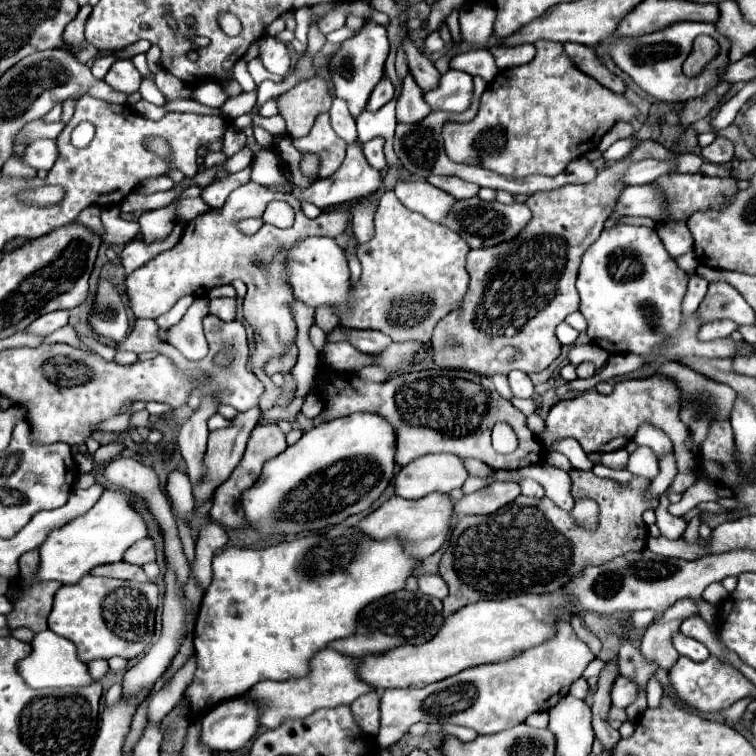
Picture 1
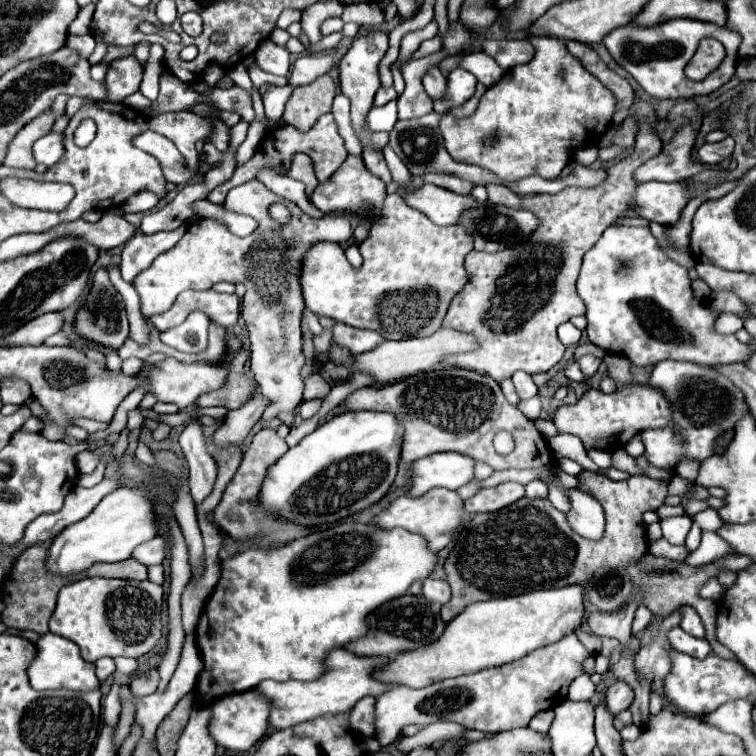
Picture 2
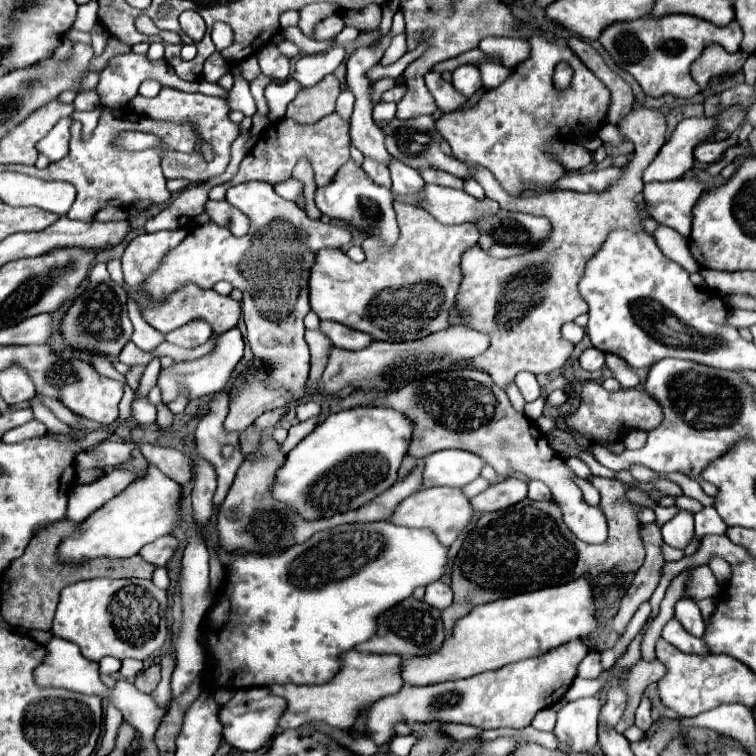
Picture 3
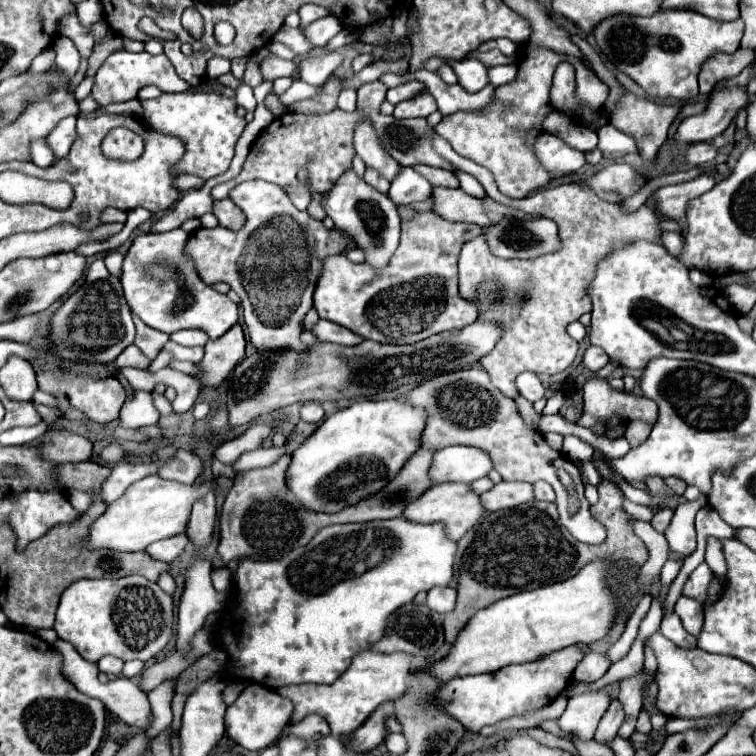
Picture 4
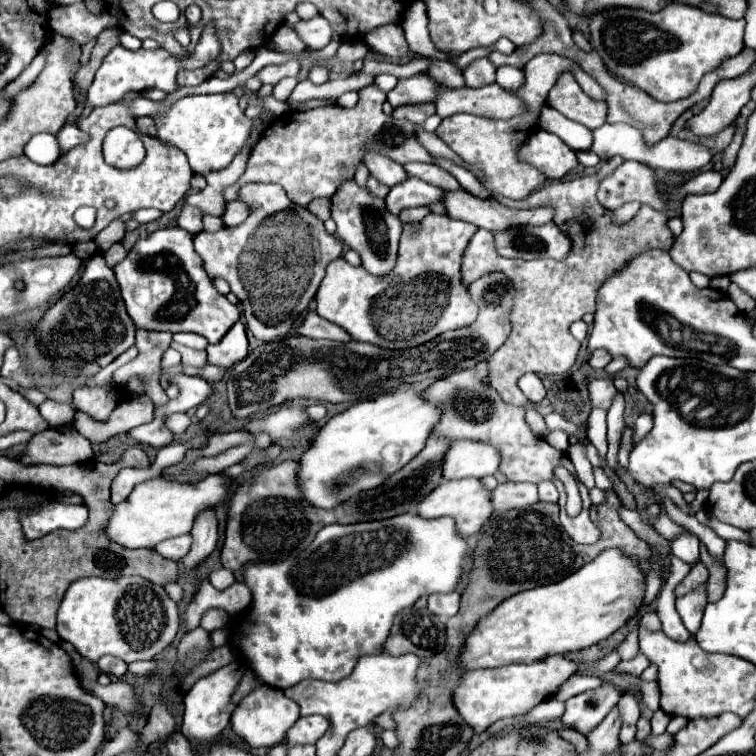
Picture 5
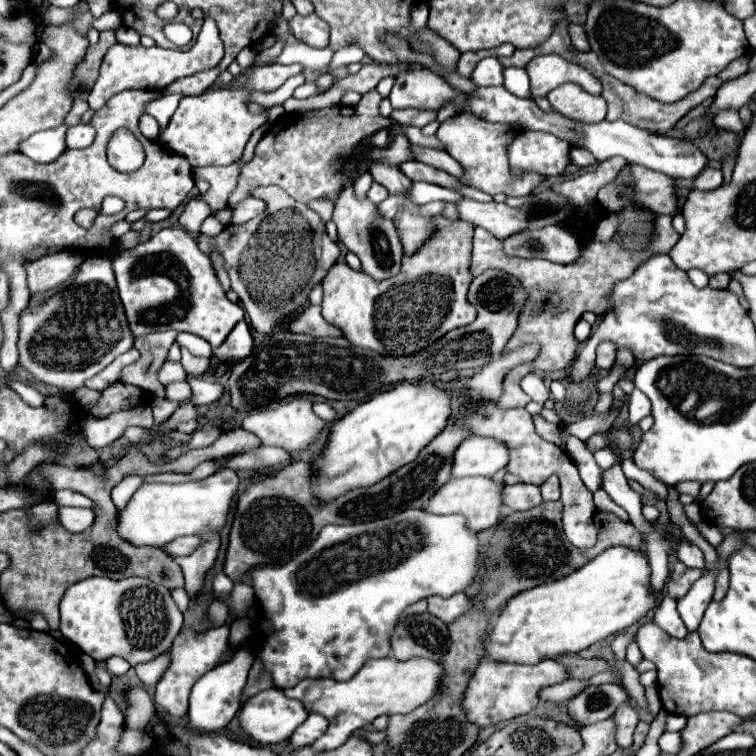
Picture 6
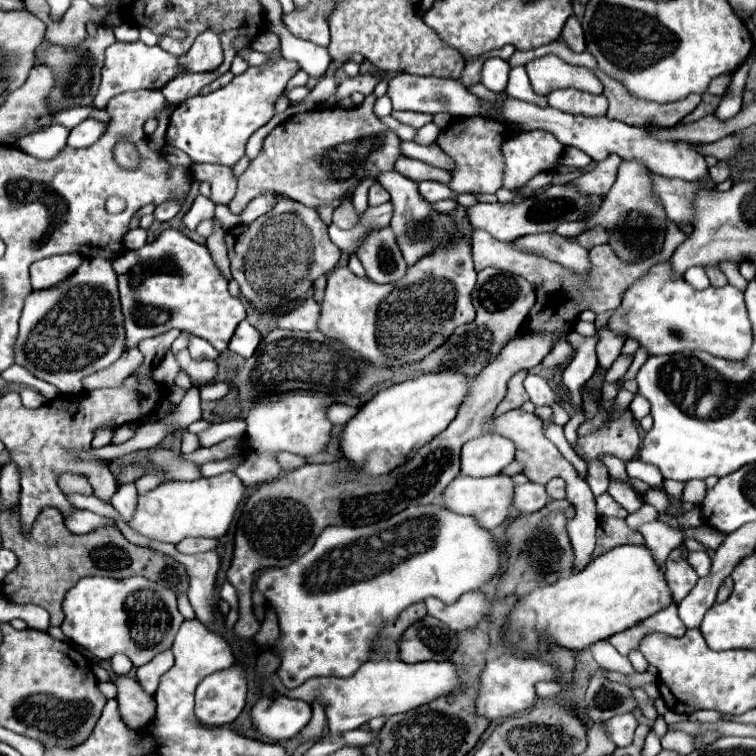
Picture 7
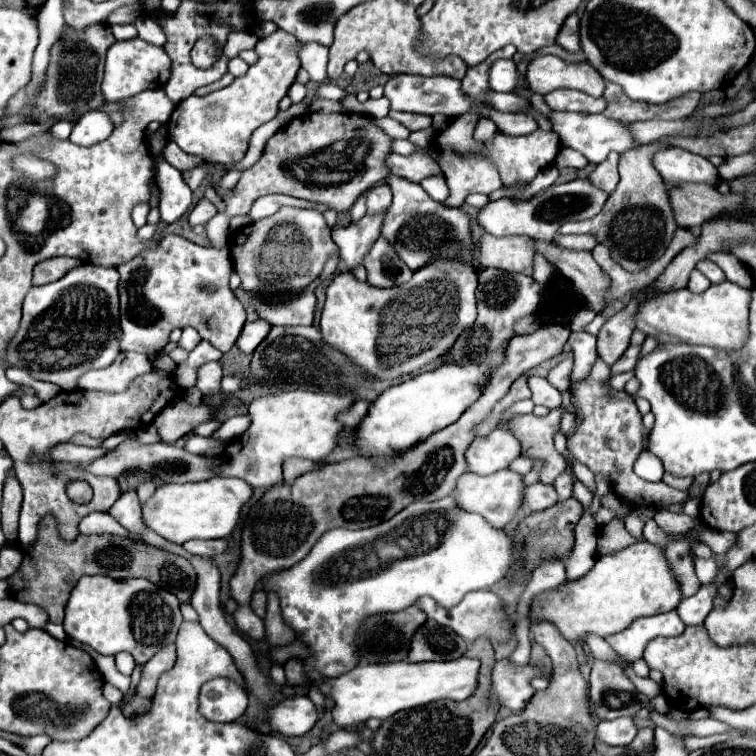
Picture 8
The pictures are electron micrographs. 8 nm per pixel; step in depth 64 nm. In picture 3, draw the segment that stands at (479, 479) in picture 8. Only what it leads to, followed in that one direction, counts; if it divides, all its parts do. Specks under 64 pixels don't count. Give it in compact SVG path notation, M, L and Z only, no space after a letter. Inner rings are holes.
M436 486L436 488L424 488L410 498L406 498L398 508L396 514L390 518L390 522L396 522L400 526L412 526L412 528L432 528L436 530L436 536L444 546L450 546L458 534L470 524L474 516L470 498L462 492L462 488L450 488L450 486Z

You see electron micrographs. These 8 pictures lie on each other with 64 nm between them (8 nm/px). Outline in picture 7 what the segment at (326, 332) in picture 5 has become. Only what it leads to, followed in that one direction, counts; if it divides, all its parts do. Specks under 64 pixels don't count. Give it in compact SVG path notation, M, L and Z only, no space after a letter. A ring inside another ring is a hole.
M310 296L298 306L294 306L290 312L274 316L278 328L286 330L316 330L320 318L320 304Z

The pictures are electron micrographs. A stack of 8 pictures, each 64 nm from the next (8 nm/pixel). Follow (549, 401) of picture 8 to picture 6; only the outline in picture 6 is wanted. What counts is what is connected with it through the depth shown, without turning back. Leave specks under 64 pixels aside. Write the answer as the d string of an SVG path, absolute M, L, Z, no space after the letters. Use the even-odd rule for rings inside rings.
M528 374L524 380L522 380L522 390L538 404L544 404L548 398L550 398L550 390L546 388L546 384L542 382L540 376L536 374Z

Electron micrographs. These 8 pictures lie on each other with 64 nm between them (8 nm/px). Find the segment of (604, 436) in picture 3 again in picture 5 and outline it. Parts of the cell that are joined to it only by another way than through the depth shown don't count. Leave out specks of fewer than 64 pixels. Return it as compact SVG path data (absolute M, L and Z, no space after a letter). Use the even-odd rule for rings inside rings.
M596 378L590 382L592 406L600 406L608 410L614 400L614 394L616 394L616 388L612 384L612 378Z

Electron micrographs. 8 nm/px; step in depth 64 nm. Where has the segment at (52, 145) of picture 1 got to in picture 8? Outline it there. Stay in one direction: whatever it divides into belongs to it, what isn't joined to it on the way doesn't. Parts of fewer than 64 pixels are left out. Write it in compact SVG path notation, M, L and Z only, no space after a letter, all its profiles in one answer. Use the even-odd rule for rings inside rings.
M88 112L84 114L76 124L70 134L70 140L80 144L80 146L92 146L98 142L104 142L114 130L114 122L106 112Z

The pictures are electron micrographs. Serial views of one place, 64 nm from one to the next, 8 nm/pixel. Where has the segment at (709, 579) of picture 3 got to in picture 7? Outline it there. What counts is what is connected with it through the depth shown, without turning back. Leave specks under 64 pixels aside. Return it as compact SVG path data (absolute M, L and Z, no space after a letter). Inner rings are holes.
M686 558L678 560L666 560L666 578L674 596L674 602L678 604L688 592L696 586L698 574L692 570L692 566L686 562Z

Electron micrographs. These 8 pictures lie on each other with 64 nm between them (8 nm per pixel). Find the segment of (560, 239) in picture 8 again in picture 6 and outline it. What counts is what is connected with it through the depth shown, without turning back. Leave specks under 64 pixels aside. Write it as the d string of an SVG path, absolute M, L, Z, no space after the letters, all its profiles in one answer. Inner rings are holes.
M612 213L606 220L600 220L598 226L596 226L596 240L600 240L600 242L610 240L614 236L614 232L616 232L618 218L620 217L616 213Z

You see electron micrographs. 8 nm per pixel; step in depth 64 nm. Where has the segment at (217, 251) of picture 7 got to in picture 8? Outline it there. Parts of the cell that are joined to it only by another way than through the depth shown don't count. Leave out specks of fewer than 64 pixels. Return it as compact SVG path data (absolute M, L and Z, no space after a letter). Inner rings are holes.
M306 112L294 118L268 140L260 160L240 174L232 196L224 200L226 210L206 224L206 234L212 246L226 248L230 218L248 214L254 200L266 194L288 194L310 202L324 202L336 212L350 210L360 194L386 178L388 170L384 166L384 158L392 152L390 144L392 138L372 126L370 116L366 114Z

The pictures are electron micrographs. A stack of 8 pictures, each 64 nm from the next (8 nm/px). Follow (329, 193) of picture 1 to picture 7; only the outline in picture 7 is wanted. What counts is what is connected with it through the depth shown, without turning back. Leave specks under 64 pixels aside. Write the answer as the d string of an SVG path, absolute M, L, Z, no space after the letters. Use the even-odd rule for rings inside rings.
M346 200L340 208L334 210L334 224L336 224L338 228L342 228L342 230L352 228L358 220L360 220L360 216L356 214L356 210L354 210L354 206L352 206L352 200ZM388 228L368 234L368 238L364 238L364 242L360 244L356 256L362 262L366 276L376 284L398 282L406 276L408 266L400 254L400 248L396 248L392 230Z

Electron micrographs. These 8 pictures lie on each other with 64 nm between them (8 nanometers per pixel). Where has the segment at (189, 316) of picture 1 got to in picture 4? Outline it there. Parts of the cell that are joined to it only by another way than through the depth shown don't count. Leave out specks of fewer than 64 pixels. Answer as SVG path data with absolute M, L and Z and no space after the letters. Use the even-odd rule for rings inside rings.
M182 330L182 332L174 332L170 336L170 340L182 344L182 346L204 346L208 342L208 336L200 330Z

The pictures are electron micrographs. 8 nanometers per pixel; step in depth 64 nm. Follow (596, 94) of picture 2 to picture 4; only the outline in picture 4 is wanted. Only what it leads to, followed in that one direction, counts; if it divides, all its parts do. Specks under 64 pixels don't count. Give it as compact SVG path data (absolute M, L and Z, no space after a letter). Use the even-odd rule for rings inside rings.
M534 46L518 64L518 78L496 90L496 104L480 112L456 112L444 116L442 122L434 128L436 134L448 140L460 156L470 158L476 164L488 168L494 174L498 190L510 198L524 198L552 180L552 176L544 168L540 168L540 162L536 162L536 156L532 154L532 142L536 140L536 134L542 132L544 116L552 112L548 92L552 86L554 70L560 62L574 64L578 98L590 108L600 110L608 98L608 86L594 72L590 72L574 56Z

